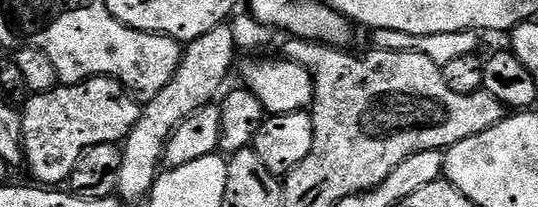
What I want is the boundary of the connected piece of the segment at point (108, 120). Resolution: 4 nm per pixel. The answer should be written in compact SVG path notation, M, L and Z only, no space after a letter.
M88 78L76 86L60 84L54 90L33 93L22 106L26 170L45 188L67 183L84 151L98 144L123 143L138 124L141 109L141 103L114 78Z

